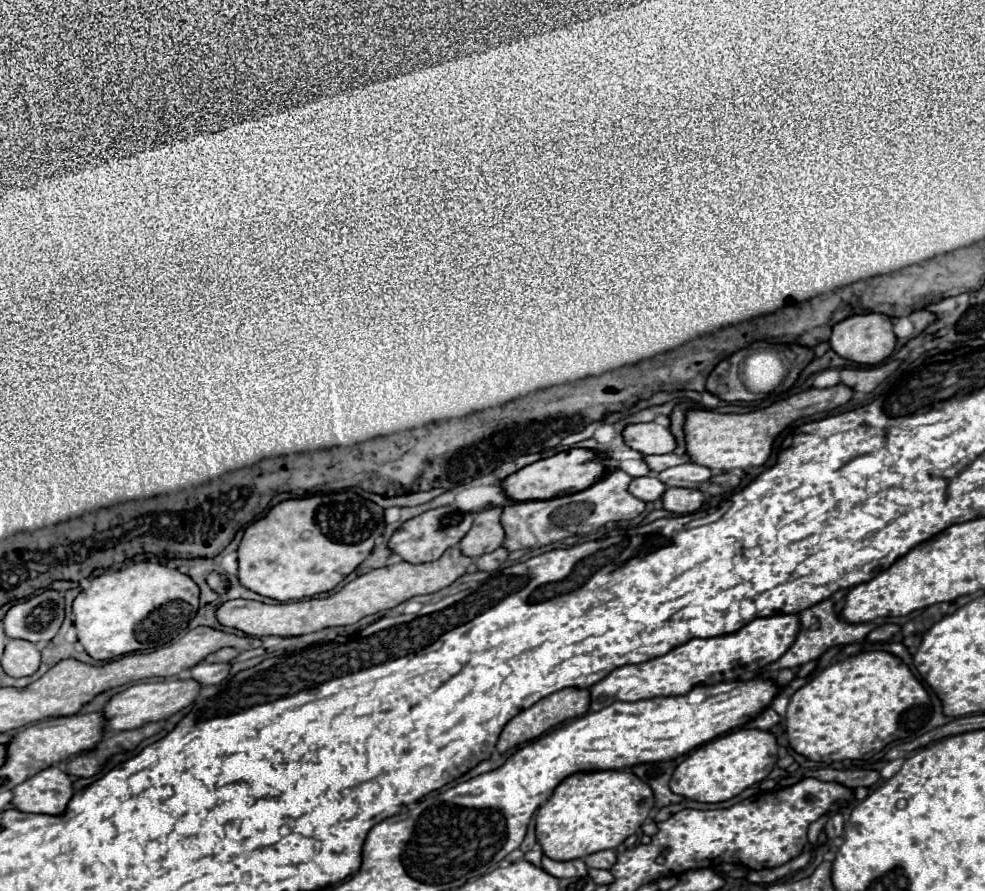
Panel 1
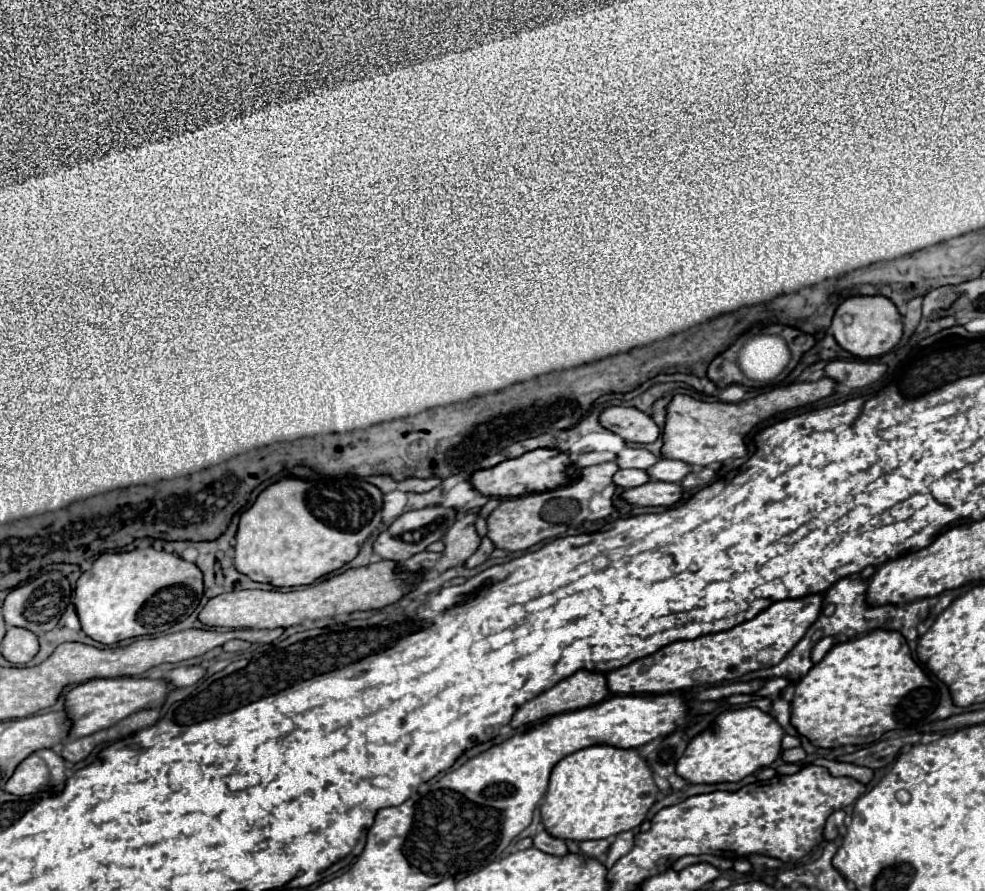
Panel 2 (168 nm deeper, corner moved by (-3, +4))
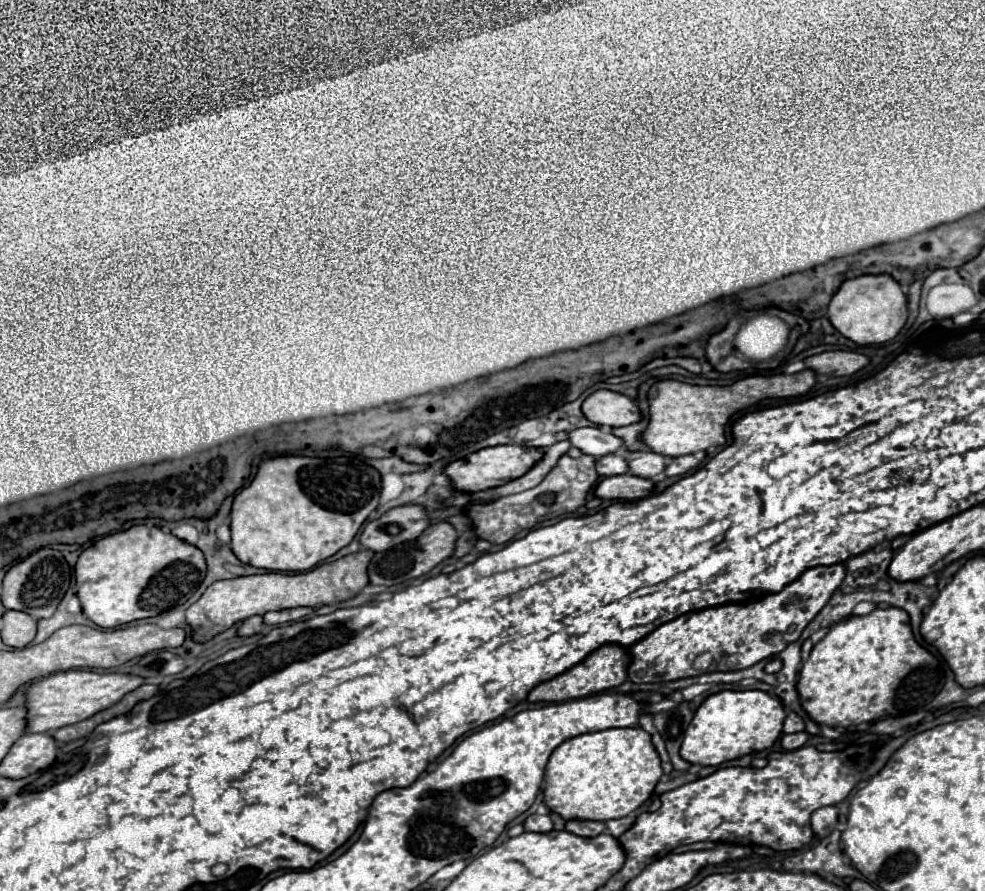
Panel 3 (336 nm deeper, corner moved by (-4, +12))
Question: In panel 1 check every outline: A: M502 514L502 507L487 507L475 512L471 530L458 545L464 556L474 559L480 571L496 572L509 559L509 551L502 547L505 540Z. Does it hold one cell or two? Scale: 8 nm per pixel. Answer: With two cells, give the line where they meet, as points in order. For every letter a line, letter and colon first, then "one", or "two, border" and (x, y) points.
A: two, border (501, 547), (499, 546), (493, 551), (483, 553), (474, 559)

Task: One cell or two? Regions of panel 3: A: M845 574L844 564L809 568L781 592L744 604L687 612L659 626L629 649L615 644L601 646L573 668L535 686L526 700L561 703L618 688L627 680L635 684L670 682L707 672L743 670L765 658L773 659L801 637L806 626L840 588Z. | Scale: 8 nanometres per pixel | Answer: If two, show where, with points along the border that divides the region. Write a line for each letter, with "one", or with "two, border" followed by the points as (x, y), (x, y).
A: two, border (627, 649), (626, 675), (628, 679)

